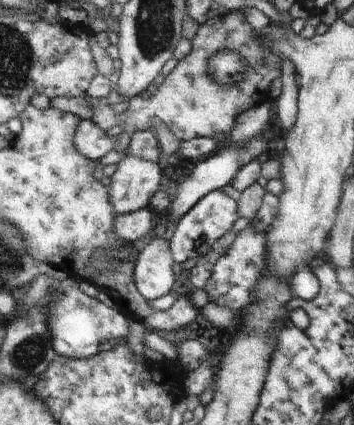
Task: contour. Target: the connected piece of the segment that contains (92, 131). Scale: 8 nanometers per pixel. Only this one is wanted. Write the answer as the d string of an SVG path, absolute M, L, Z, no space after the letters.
M81 121L73 136L73 146L89 160L99 160L119 144L118 136L109 136L93 122Z

